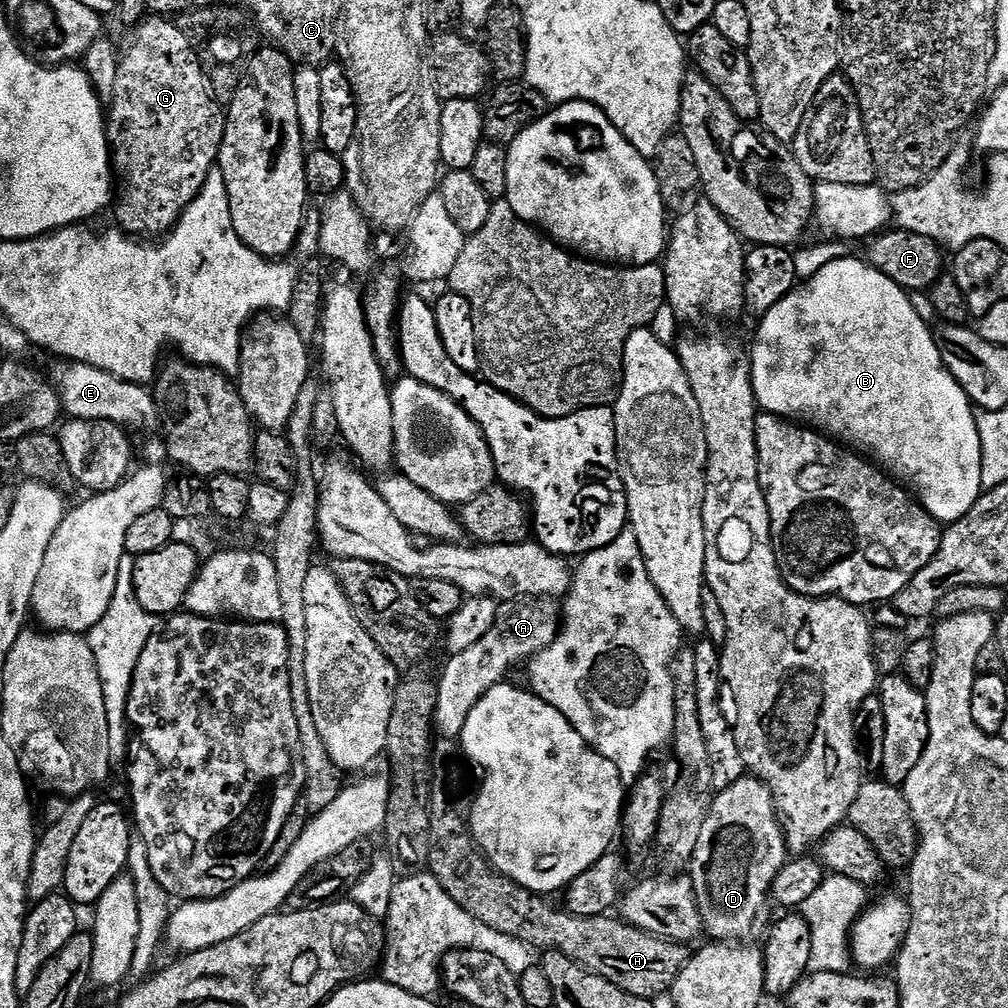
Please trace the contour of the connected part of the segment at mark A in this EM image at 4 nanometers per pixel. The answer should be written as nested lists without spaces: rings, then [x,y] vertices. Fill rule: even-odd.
[[[521,598],[499,605],[496,620],[490,631],[470,650],[462,650],[451,657],[438,679],[434,724],[452,738],[459,737],[470,710],[494,685],[501,683],[515,664],[531,661],[550,644],[560,632],[562,608],[552,598]]]

